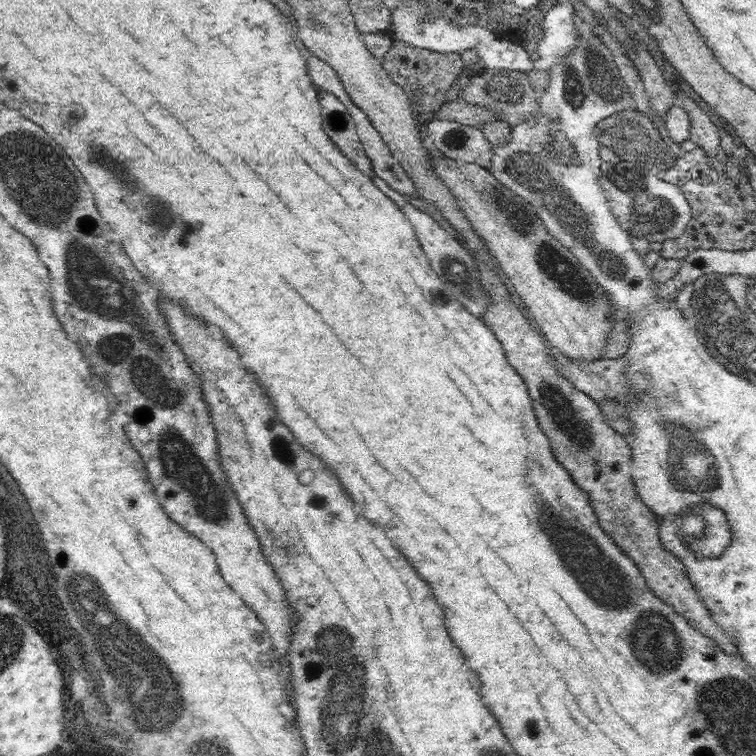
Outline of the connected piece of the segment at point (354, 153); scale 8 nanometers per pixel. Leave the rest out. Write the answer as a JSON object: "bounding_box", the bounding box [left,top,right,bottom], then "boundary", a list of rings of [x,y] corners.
{"bounding_box":[318,87,372,176],"boundary":[[[318,87],[324,132],[340,149],[340,152],[352,160],[356,168],[365,175],[372,176],[372,161],[358,136],[356,124],[346,105],[330,92]]]}

